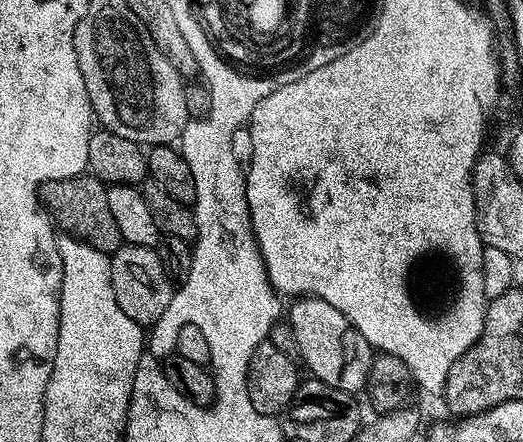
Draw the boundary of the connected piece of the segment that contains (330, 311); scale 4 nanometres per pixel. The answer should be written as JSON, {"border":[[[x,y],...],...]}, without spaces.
{"border":[[[299,297],[292,303],[295,304],[291,307],[289,322],[293,334],[297,336],[302,366],[307,366],[311,370],[308,372],[325,385],[333,385],[337,389],[352,393],[362,392],[367,386],[373,358],[371,343],[359,339],[359,351],[351,351],[347,355],[347,343],[356,342],[357,335],[354,330],[349,329],[348,321],[341,313],[341,309],[333,309],[329,301],[314,297]]]}

